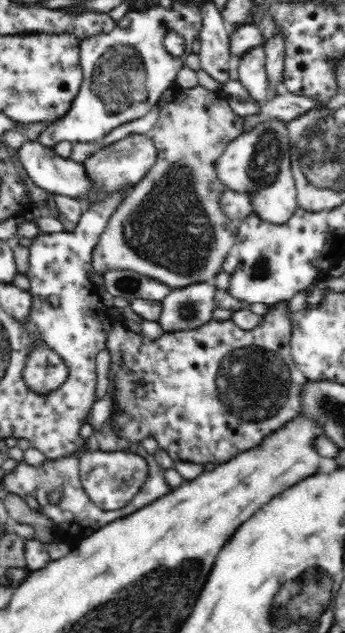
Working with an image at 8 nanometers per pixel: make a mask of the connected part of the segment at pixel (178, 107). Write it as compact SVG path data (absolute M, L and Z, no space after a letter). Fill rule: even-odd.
M200 85L182 88L176 99L161 108L158 122L147 133L156 145L156 162L111 214L92 251L94 270L101 274L108 270L130 270L148 275L173 289L196 283L214 283L214 278L222 270L222 262L235 250L238 232L238 223L220 206L220 194L228 191L228 187L217 178L215 164L228 143L242 135L243 130L244 117L232 111L227 98L220 92L206 90Z

